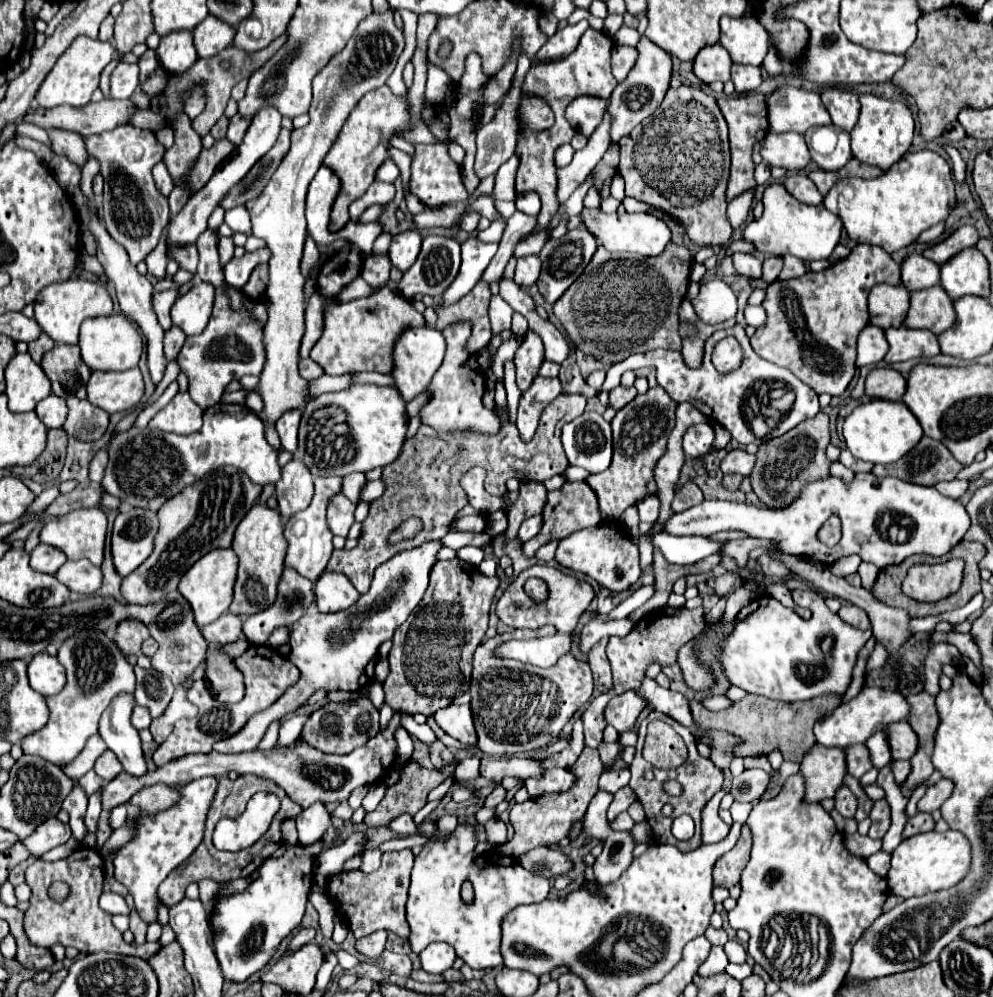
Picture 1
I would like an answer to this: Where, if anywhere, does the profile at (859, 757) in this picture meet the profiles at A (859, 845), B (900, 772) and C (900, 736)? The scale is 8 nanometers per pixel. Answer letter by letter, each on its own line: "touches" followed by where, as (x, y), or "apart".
A: apart
B: apart
C: apart

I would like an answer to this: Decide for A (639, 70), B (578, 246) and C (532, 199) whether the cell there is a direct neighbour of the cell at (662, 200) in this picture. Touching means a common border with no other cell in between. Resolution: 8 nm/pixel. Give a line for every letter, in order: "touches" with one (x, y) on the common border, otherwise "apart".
A: touches (647, 117)
B: apart
C: apart

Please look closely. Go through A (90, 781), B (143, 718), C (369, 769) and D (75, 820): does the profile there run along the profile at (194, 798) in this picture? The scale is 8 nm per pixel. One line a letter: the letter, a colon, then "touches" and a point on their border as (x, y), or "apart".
A: apart
B: apart
C: touches (197, 779)
D: apart

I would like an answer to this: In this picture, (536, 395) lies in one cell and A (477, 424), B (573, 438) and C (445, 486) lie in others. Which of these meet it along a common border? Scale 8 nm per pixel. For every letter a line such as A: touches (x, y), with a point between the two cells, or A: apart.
A: apart
B: apart
C: touches (538, 422)

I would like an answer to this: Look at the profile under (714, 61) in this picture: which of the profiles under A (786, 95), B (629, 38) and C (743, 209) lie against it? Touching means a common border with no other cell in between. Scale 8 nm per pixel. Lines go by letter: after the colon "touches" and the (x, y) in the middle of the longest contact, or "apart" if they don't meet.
A: apart
B: apart
C: apart

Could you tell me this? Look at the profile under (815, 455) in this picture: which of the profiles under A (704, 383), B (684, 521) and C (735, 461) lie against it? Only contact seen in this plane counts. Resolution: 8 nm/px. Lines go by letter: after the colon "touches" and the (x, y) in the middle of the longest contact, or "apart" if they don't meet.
A: touches (790, 430)
B: touches (796, 496)
C: touches (754, 465)

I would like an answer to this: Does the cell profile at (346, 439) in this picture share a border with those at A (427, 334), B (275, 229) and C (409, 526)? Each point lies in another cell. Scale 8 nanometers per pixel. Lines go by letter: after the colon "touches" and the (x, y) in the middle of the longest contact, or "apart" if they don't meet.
A: touches (399, 394)
B: touches (308, 403)
C: apart

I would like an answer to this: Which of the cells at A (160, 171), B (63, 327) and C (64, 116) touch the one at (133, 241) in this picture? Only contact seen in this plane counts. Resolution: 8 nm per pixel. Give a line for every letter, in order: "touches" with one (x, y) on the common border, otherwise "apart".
A: touches (155, 183)
B: apart
C: touches (106, 130)

